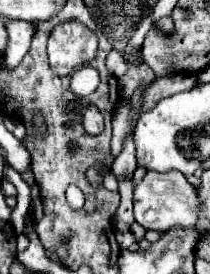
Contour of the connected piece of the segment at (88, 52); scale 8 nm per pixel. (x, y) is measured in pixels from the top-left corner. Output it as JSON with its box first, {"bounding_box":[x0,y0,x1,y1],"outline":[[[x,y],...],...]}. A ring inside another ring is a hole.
{"bounding_box":[48,20,98,76],"outline":[[[78,20],[58,24],[48,38],[48,56],[54,74],[66,76],[74,68],[92,62],[98,52],[98,38]]]}

